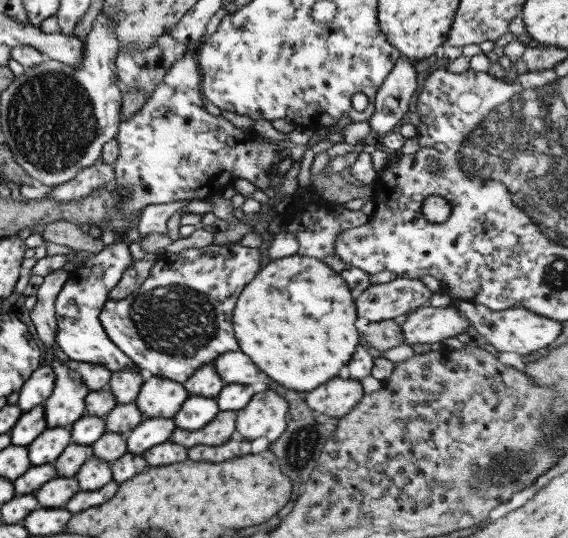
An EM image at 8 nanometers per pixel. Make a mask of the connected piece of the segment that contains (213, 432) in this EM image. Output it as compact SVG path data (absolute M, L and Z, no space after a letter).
M218 411L213 420L199 430L183 430L175 427L168 440L187 449L197 444L221 446L235 434L235 416L235 411Z

